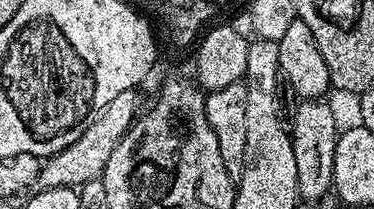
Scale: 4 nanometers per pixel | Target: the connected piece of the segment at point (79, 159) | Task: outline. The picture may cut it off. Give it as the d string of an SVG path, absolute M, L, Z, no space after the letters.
M123 90L123 94L119 94L112 102L107 102L105 109L91 121L87 130L83 130L83 134L75 143L59 150L42 163L36 187L67 186L78 189L82 184L98 179L105 171L107 158L111 158L115 146L119 146L125 129L133 123L138 115L137 95L138 93L134 90Z

